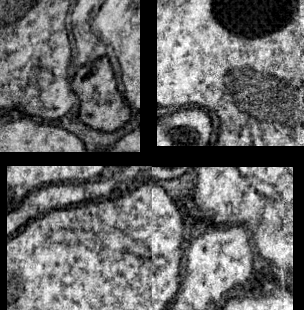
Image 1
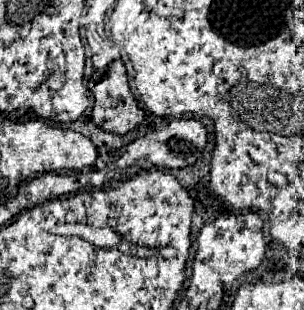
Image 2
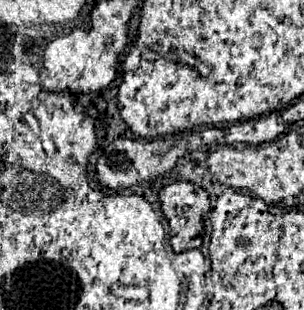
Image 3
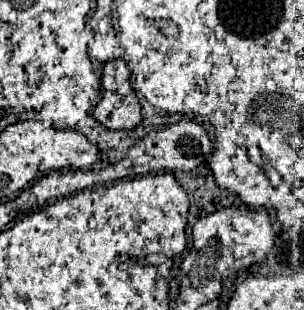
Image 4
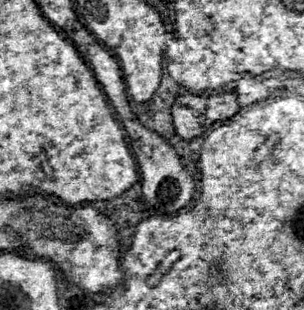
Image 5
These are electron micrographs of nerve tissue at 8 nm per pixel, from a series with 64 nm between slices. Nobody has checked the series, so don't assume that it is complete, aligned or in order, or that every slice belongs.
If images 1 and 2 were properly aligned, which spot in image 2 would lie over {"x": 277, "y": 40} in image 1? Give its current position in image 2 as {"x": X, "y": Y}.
{"x": 272, "y": 49}

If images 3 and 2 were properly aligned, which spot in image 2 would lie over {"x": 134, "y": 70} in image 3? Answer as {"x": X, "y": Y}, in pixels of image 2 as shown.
{"x": 176, "y": 238}

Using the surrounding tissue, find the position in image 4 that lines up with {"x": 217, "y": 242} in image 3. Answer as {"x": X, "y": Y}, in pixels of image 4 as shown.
{"x": 80, "y": 73}

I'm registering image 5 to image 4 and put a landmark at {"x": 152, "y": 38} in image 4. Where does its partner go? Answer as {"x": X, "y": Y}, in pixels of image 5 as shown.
{"x": 267, "y": 133}

